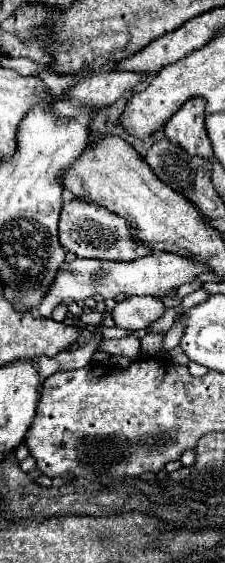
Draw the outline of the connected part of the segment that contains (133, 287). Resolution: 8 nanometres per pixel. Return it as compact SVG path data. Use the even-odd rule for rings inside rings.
M151 252L145 258L137 258L131 262L113 262L113 260L89 260L89 258L77 258L75 262L63 262L61 272L55 278L55 284L39 306L39 314L43 318L51 318L53 308L63 302L65 298L73 298L75 302L85 300L89 296L103 296L103 298L115 298L119 294L125 296L155 296L155 294L167 294L171 288L179 288L181 284L193 282L199 274L207 272L209 268L205 264L195 264L193 260L181 258L171 252Z

